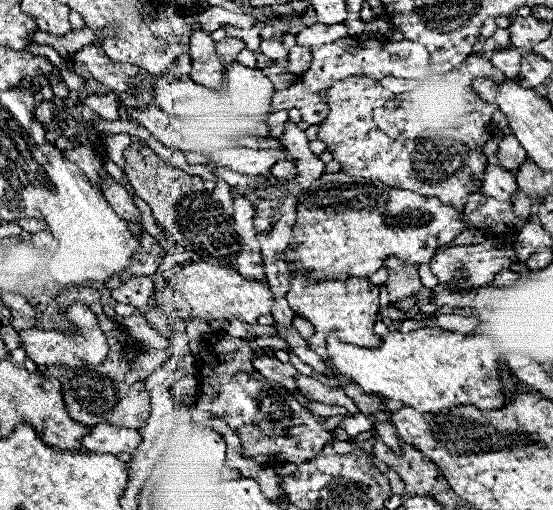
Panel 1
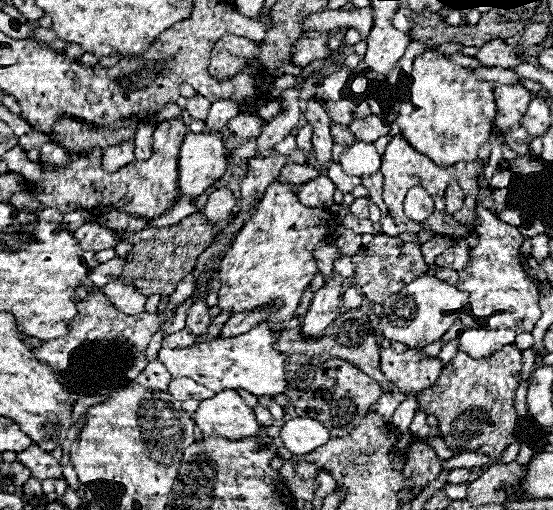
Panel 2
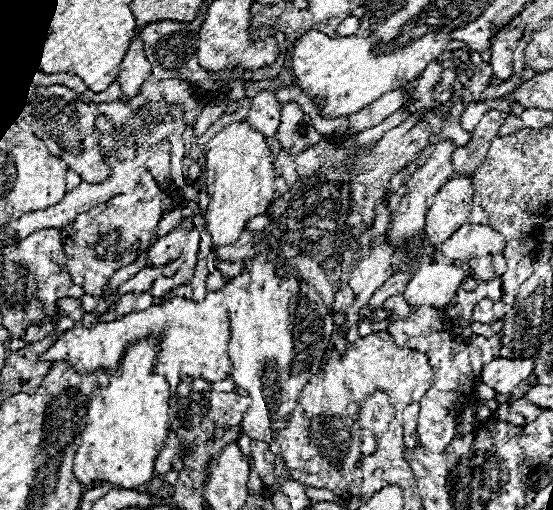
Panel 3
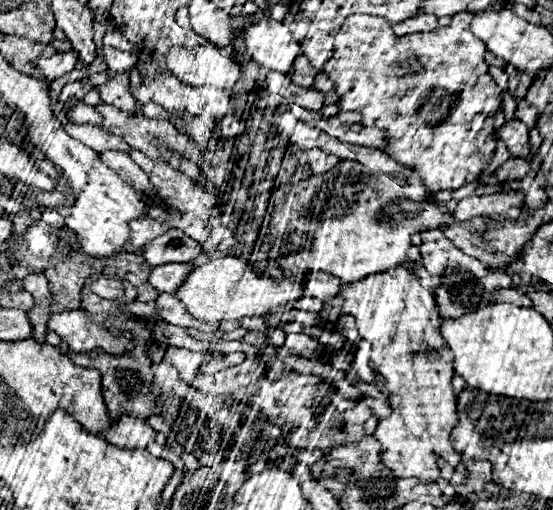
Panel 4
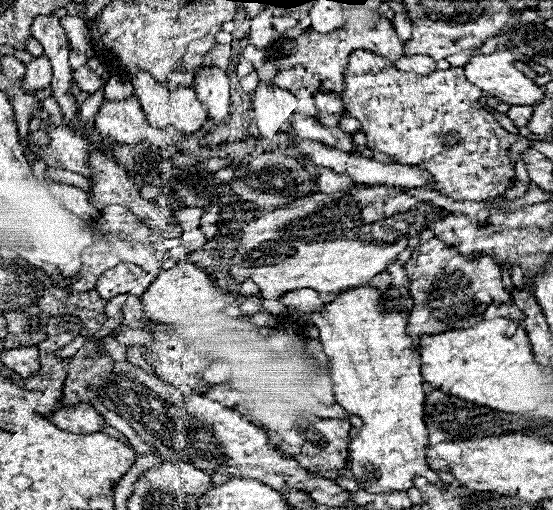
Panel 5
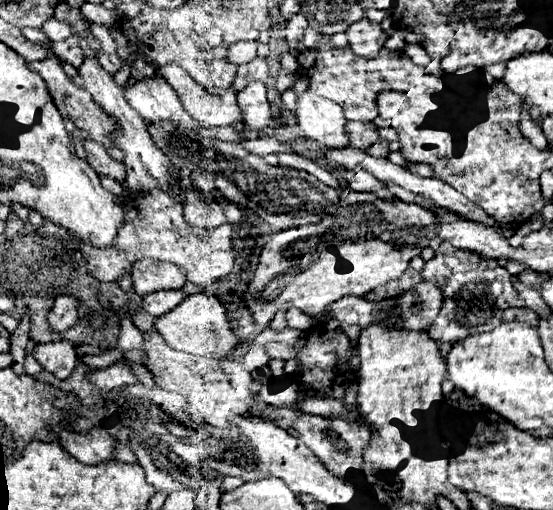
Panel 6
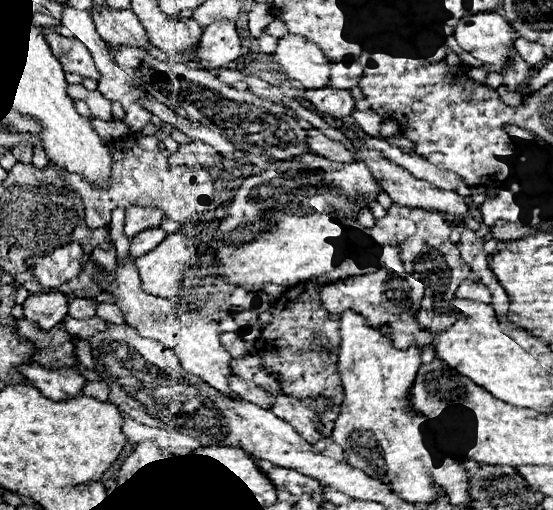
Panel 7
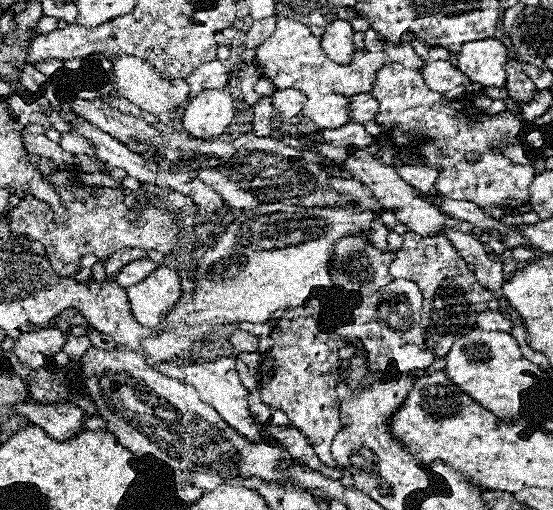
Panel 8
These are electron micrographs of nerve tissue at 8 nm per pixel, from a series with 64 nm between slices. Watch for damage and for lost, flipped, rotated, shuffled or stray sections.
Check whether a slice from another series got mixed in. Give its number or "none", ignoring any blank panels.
2

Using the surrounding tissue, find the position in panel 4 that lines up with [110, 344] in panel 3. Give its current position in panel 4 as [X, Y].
[417, 386]

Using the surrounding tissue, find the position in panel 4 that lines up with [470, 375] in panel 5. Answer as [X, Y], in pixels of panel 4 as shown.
[497, 364]

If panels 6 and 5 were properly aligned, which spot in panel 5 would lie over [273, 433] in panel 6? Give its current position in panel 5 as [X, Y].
[250, 431]

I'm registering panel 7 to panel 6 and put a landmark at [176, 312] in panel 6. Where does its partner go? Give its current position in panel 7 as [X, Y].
[159, 253]

